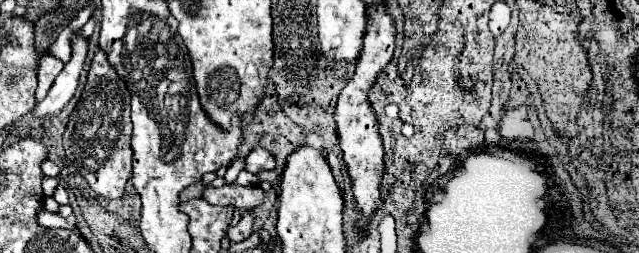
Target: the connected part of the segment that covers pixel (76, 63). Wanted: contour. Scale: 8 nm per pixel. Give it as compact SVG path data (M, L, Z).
M76 32L72 38L72 60L68 64L64 64L64 70L56 76L48 96L34 106L32 116L44 118L50 114L58 114L70 102L70 98L74 96L74 90L78 86L78 76L84 68L86 50L88 50L88 40Z

